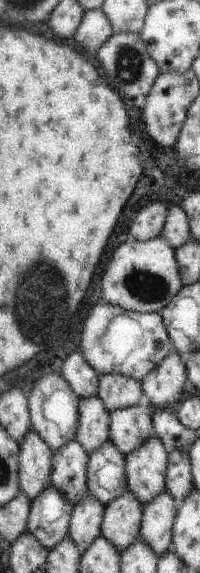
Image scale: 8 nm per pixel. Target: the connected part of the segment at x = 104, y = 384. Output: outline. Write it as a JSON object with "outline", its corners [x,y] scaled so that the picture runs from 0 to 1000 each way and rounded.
{"outline":[[[530,653],[495,658],[485,691],[545,721],[690,709],[710,686],[705,668],[635,656]]]}

